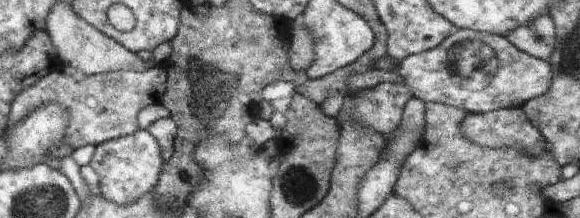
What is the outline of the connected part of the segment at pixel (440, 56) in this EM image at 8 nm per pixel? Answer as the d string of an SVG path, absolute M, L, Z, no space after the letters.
M458 27L433 49L406 57L399 68L414 97L425 103L447 104L468 114L522 107L526 101L543 95L553 77L549 61L522 52L506 37Z

